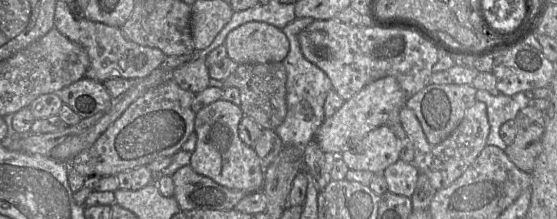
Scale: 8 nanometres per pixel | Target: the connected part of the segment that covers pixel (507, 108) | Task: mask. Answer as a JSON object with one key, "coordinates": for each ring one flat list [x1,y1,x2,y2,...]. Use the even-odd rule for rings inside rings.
{"coordinates":[[477,90,476,100,483,102,487,108,487,118,490,125,487,144,497,146,504,151,507,145,500,136,500,127,506,121,514,120,517,113,528,105,529,99,525,92,505,95]]}

